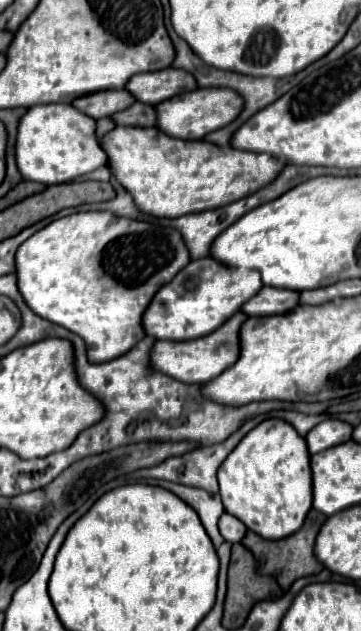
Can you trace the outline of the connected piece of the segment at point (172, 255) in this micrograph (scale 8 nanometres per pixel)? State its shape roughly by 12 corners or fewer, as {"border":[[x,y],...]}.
{"border":[[89,211],[17,251],[23,299],[89,361],[145,337],[175,227]]}

